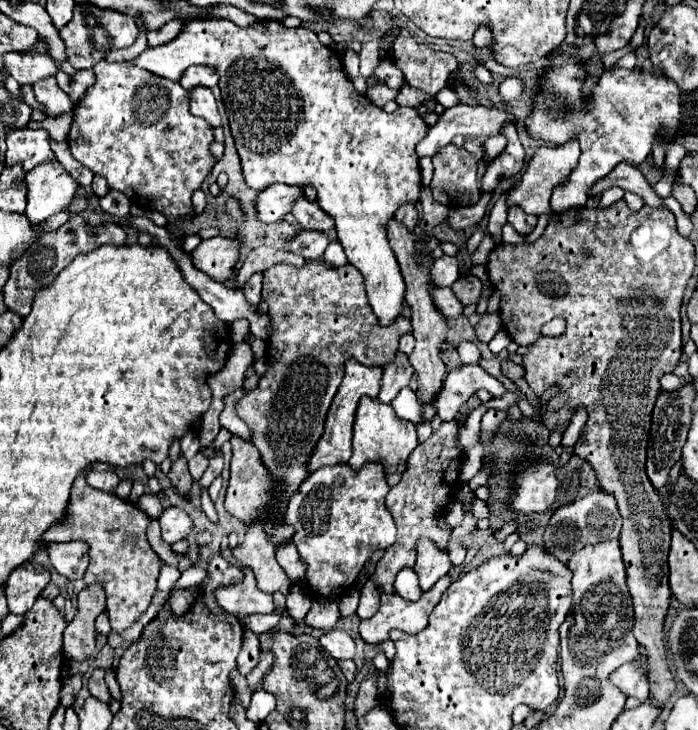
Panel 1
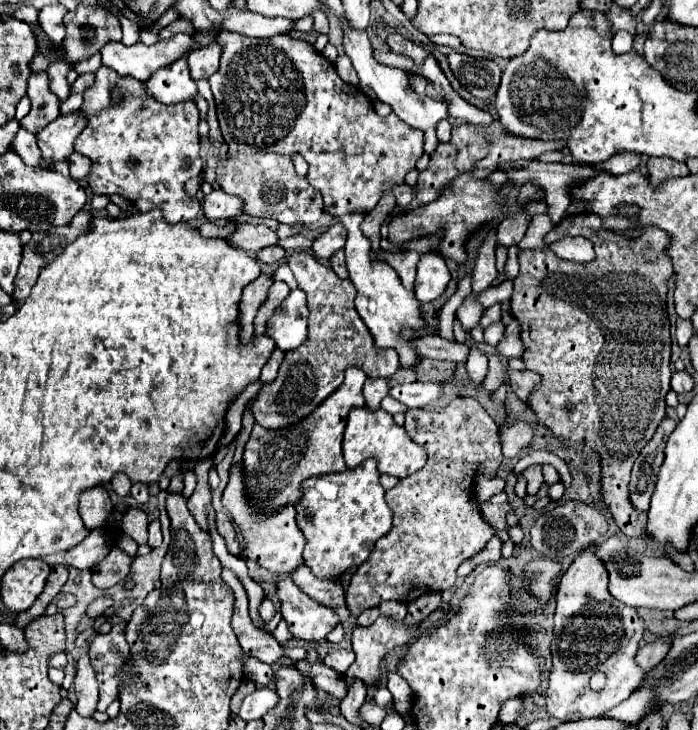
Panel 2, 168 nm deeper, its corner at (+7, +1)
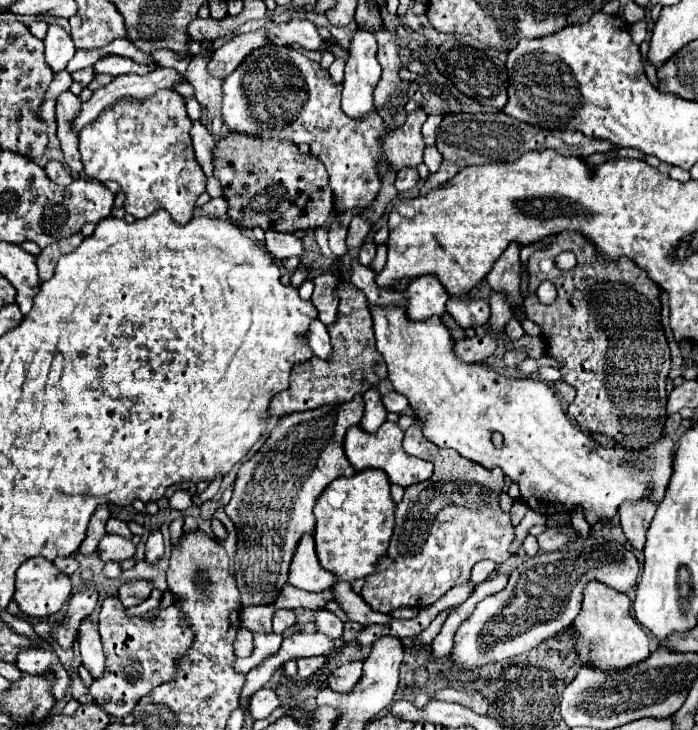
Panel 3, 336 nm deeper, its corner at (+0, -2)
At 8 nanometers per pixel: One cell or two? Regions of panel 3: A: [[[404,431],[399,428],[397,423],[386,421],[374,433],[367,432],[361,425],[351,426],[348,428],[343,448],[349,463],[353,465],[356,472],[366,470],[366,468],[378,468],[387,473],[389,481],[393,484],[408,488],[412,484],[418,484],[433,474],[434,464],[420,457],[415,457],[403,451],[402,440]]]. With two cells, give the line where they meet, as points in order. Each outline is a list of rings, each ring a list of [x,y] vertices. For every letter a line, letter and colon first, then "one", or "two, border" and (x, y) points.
A: one

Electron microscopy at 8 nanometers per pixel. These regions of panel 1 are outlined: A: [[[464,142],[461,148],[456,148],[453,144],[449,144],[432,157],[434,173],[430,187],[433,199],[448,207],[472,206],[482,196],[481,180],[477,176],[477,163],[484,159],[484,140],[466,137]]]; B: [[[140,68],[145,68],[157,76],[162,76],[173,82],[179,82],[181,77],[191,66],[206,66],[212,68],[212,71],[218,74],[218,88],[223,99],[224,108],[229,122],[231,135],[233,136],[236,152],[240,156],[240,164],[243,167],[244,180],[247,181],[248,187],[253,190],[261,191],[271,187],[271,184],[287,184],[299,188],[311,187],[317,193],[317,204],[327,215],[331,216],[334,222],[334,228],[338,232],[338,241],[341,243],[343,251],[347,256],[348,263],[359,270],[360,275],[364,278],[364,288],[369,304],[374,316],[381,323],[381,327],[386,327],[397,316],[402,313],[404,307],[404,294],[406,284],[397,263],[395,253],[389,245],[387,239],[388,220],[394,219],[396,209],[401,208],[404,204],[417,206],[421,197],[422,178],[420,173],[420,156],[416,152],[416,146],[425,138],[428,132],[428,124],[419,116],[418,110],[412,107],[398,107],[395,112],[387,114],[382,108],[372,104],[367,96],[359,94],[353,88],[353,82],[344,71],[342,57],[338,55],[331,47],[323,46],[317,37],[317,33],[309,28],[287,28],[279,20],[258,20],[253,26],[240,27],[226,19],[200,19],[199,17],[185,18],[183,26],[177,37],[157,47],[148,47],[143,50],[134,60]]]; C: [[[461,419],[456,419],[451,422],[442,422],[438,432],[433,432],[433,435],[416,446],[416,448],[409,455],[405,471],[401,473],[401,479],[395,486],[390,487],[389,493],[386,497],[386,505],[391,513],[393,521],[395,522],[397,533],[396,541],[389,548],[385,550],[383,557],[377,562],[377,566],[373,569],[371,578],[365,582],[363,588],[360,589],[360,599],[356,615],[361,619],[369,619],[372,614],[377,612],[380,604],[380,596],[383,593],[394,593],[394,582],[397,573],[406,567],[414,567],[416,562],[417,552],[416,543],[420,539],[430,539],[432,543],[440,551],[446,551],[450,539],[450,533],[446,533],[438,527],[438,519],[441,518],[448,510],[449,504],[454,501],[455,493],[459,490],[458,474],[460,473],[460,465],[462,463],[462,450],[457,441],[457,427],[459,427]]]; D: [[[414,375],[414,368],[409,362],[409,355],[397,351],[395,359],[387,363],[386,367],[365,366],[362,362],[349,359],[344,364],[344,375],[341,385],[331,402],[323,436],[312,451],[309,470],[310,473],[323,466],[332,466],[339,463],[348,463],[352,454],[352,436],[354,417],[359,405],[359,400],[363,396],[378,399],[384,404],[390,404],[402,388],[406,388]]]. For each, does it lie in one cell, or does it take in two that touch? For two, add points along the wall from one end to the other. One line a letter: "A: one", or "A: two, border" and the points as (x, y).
A: one
B: one
C: one
D: two, border (383, 367), (380, 386), (376, 395), (377, 398)

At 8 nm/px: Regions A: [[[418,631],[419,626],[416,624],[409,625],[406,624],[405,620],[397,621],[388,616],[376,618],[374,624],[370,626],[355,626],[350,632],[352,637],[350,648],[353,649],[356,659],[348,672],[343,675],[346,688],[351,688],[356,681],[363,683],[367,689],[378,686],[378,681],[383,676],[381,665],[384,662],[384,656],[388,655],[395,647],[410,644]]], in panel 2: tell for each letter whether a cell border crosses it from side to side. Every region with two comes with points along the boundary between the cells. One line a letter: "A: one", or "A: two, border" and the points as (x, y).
A: one

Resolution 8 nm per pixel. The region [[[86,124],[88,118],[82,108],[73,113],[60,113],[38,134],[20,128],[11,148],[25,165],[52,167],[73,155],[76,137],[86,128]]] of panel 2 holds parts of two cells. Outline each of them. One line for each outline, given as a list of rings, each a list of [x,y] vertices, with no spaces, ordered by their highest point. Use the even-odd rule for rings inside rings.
[[[79,108],[73,113],[60,113],[36,134],[44,166],[52,167],[73,155],[76,137],[86,128],[86,124],[88,118],[82,108]]]
[[[20,128],[16,132],[11,148],[24,161],[25,165],[44,167],[43,160],[41,160],[41,149],[37,145],[36,134]]]

